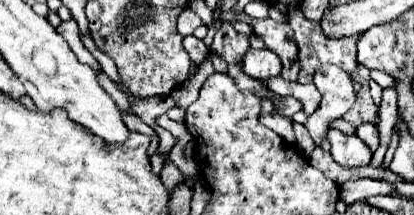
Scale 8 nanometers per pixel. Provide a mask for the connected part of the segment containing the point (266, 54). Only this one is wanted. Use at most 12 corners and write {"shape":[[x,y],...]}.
{"shape":[[250,49],[244,71],[256,79],[280,75],[280,59],[270,49]]}

